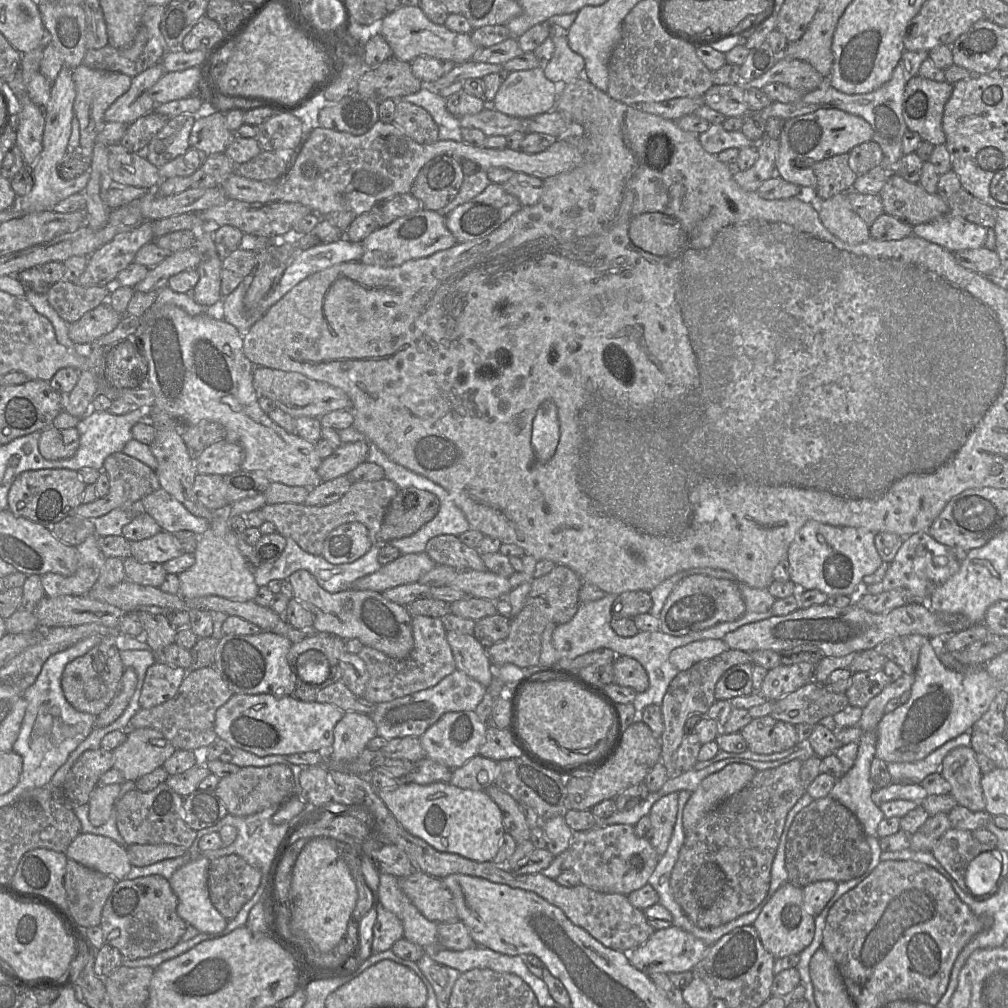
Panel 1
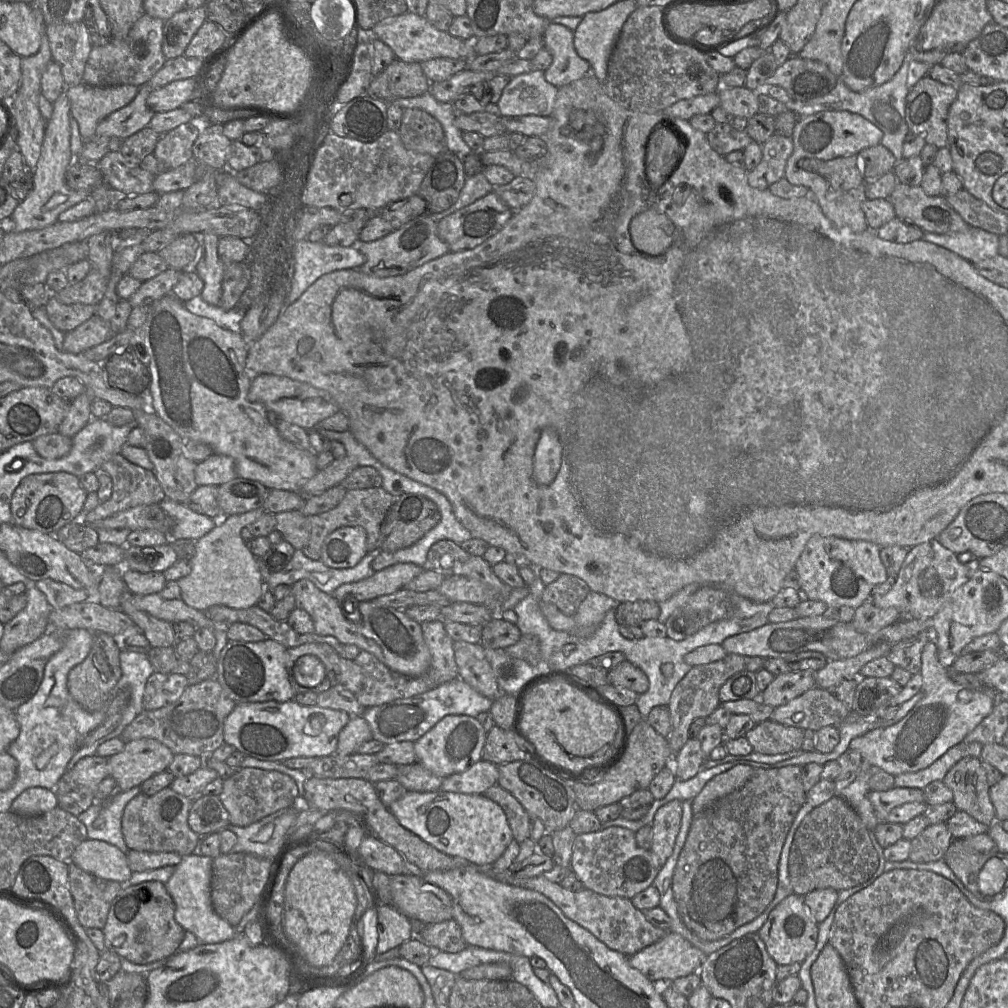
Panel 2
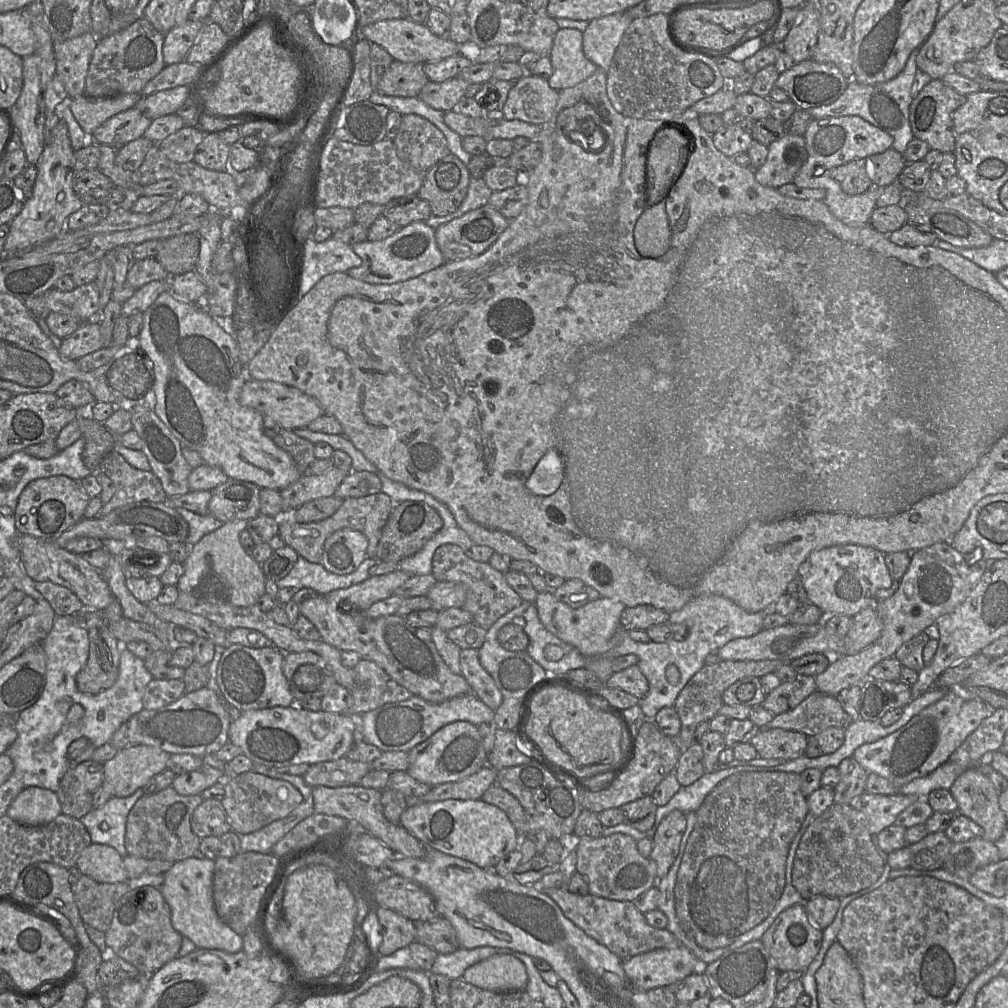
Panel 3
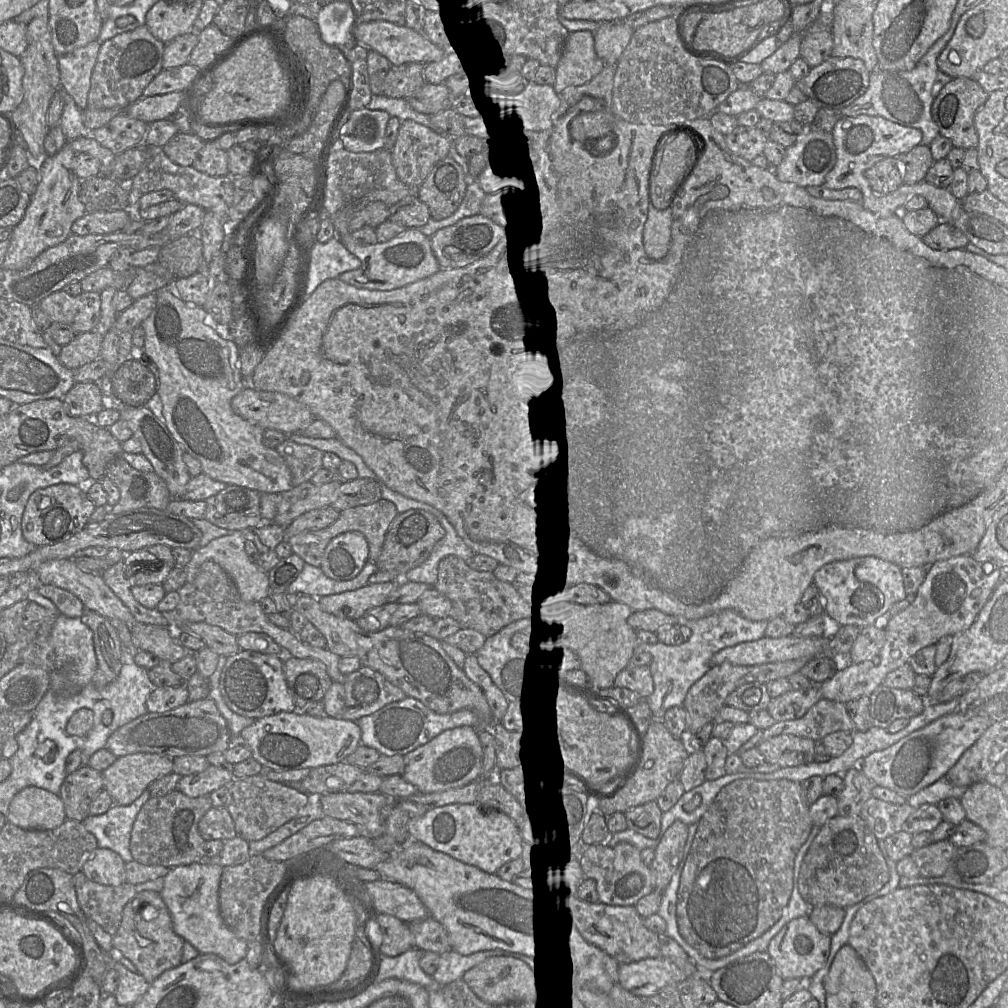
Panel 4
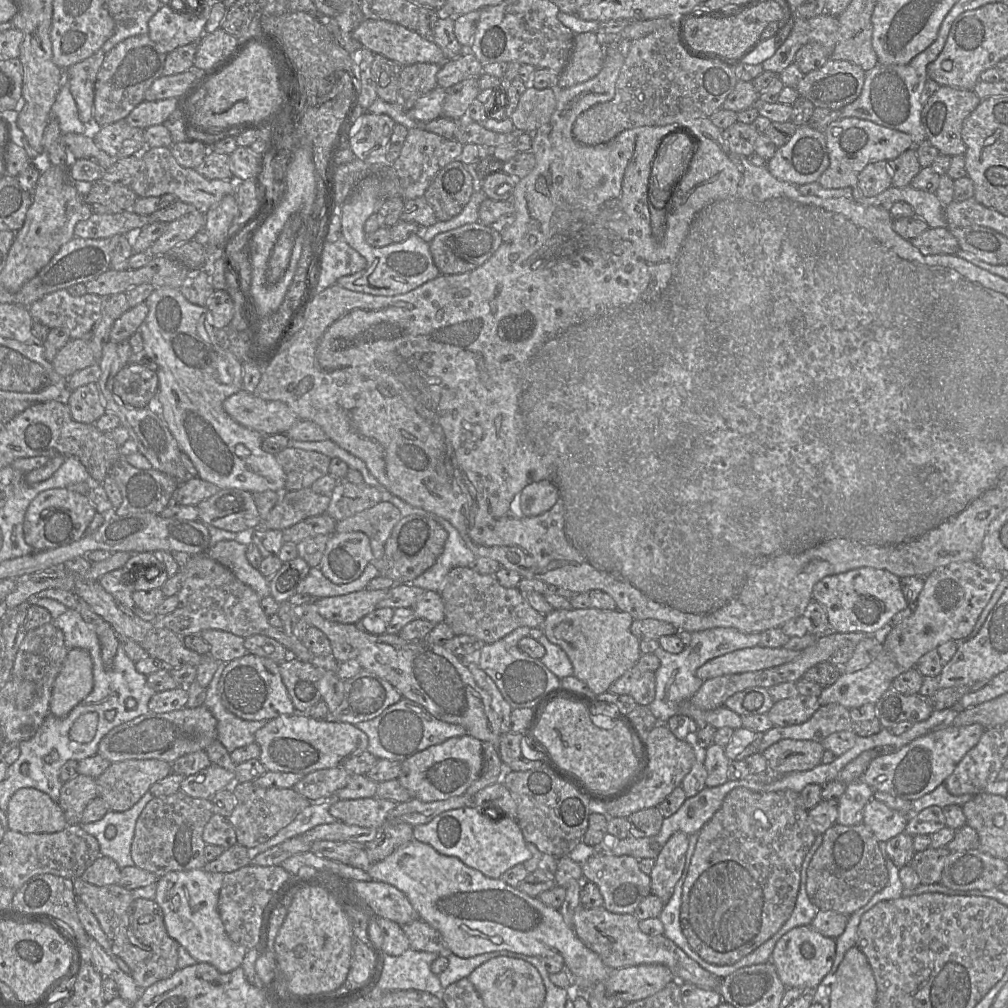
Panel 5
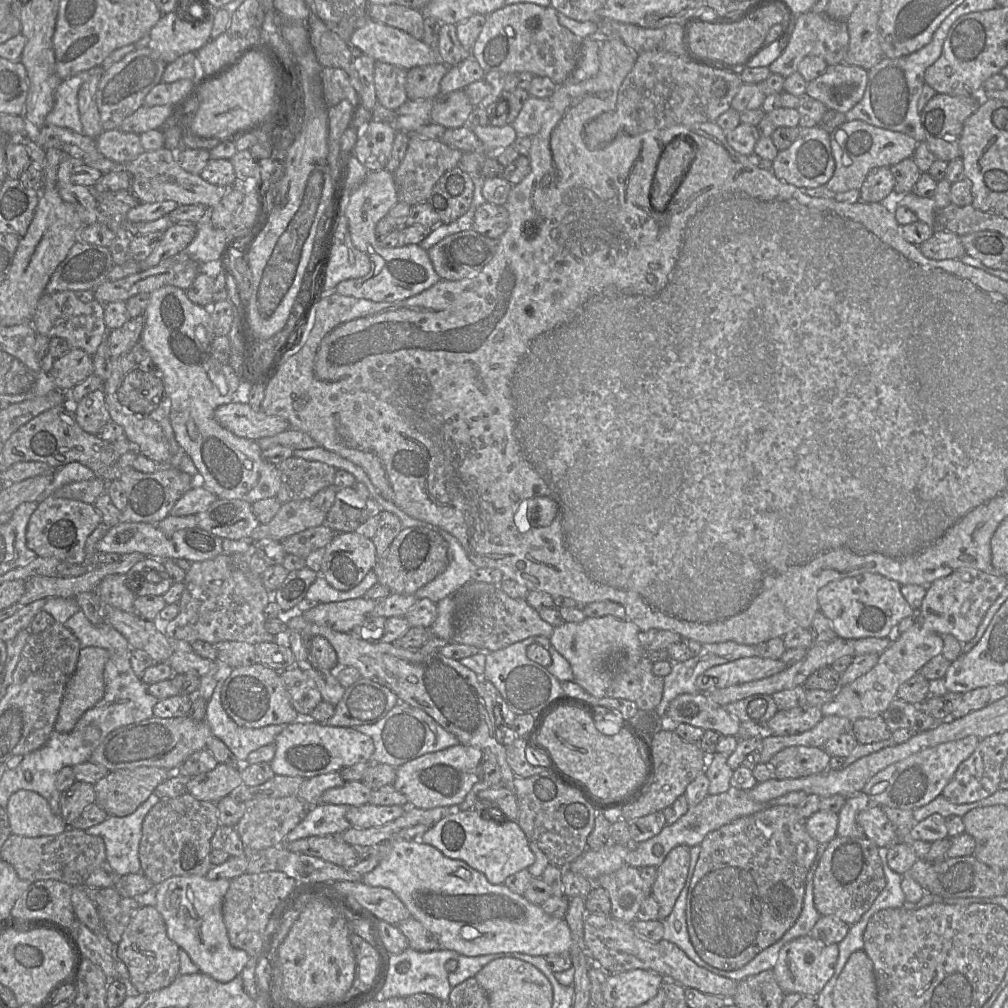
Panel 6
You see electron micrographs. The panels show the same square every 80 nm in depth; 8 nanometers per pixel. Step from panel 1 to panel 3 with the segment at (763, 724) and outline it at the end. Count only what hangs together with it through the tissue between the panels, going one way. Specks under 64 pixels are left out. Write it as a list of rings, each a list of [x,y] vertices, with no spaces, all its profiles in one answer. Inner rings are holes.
[[[760,728],[750,744],[763,759],[794,760],[805,755],[808,736],[781,728]]]

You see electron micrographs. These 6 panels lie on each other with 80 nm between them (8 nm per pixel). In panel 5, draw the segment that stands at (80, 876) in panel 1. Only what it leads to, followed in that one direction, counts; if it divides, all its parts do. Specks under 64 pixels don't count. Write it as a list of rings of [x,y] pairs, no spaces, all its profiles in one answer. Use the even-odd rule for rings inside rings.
[[[82,879],[73,880],[77,900],[83,902],[95,915],[110,940],[118,934],[124,914],[136,900],[133,891],[122,886],[95,886]]]

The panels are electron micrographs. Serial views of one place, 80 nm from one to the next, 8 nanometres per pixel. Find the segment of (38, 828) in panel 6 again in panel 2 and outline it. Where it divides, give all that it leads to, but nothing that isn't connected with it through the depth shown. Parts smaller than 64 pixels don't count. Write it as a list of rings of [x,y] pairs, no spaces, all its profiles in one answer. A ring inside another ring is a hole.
[[[31,787],[14,799],[9,811],[21,816],[38,816],[57,806],[57,797],[52,789]]]

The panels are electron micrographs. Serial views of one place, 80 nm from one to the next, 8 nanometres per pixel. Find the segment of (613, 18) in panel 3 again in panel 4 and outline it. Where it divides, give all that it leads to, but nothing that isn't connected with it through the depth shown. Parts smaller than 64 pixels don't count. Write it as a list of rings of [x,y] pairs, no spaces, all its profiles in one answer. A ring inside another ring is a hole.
[[[601,22],[594,32],[595,51],[606,64],[617,65],[630,42],[634,28],[621,22]]]

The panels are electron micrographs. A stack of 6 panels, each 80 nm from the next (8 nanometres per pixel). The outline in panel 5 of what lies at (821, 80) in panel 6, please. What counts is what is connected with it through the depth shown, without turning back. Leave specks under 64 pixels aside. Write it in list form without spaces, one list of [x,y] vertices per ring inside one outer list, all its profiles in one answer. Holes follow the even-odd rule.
[[[830,58],[820,68],[806,73],[796,89],[815,107],[841,110],[860,96],[865,77],[860,66]]]

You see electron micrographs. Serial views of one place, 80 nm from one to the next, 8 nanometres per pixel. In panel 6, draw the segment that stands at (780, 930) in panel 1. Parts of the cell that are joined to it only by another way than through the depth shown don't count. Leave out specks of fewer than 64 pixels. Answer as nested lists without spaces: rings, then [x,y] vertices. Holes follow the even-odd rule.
[[[810,935],[802,936],[781,948],[773,973],[785,994],[799,993],[816,998],[833,976],[838,956],[838,944],[825,944]]]

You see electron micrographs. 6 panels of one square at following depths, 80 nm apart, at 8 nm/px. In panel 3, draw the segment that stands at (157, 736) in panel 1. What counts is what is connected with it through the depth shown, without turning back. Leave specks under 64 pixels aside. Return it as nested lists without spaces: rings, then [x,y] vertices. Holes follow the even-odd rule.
[[[148,745],[130,746],[118,751],[116,756],[103,764],[104,782],[111,786],[112,797],[125,798],[142,788],[153,776],[168,769],[170,754]]]

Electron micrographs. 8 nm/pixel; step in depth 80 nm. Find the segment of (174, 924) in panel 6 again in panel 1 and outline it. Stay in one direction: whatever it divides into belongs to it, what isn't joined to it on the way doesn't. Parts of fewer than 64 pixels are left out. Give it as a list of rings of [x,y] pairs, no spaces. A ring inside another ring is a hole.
[[[196,857],[178,868],[169,879],[178,898],[177,914],[199,932],[217,935],[222,933],[228,920],[210,901],[207,877],[210,860]]]

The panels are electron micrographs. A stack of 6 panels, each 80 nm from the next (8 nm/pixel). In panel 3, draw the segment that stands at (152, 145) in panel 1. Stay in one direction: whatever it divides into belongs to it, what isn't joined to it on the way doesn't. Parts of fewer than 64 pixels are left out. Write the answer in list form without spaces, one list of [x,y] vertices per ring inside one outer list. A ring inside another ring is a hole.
[[[184,126],[158,143],[157,147],[173,162],[191,162],[204,135],[205,133],[198,127]]]

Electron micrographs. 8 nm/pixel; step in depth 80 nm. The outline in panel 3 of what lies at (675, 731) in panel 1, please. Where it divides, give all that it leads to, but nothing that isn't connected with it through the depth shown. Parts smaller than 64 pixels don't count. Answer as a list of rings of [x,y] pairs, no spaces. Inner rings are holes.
[[[723,660],[719,661],[716,664],[712,665],[704,665],[684,686],[684,688],[679,693],[675,703],[674,709],[676,710],[681,727],[680,732],[677,736],[677,745],[681,752],[686,749],[689,745],[695,742],[694,733],[696,727],[701,722],[709,722],[713,717],[715,717],[719,709],[724,705],[722,701],[722,695],[724,691],[731,686],[736,681],[746,678],[746,677],[757,677],[760,678],[766,674],[774,673],[783,663],[789,663],[785,661],[779,660],[760,660],[760,661],[731,661],[731,660]]]

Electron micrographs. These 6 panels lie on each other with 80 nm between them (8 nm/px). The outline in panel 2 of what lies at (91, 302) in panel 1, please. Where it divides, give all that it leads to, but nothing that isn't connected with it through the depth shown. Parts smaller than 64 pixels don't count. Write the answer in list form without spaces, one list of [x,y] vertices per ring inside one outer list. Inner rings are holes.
[[[52,296],[46,312],[51,323],[63,333],[68,333],[97,313],[97,306],[85,304],[66,305]]]

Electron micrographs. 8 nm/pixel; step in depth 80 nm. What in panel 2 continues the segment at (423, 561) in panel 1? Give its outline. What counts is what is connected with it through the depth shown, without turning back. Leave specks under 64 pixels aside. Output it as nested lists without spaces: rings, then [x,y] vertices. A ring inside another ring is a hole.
[[[397,563],[369,577],[357,582],[342,584],[333,593],[333,597],[342,602],[345,611],[348,609],[346,602],[354,610],[358,610],[357,603],[372,601],[373,599],[392,594],[405,587],[410,581],[424,571],[423,567],[412,563]]]

